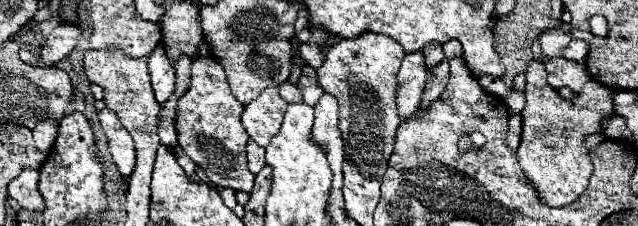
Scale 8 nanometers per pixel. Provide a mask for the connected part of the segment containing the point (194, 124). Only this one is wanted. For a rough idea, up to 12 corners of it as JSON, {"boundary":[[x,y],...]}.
{"boundary":[[194,58],[178,144],[208,180],[252,192],[244,106],[214,58]]}

